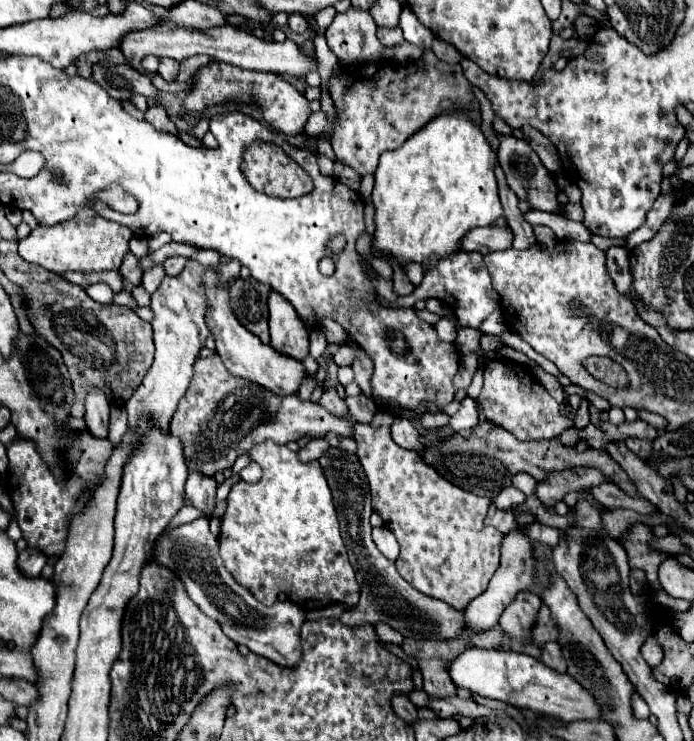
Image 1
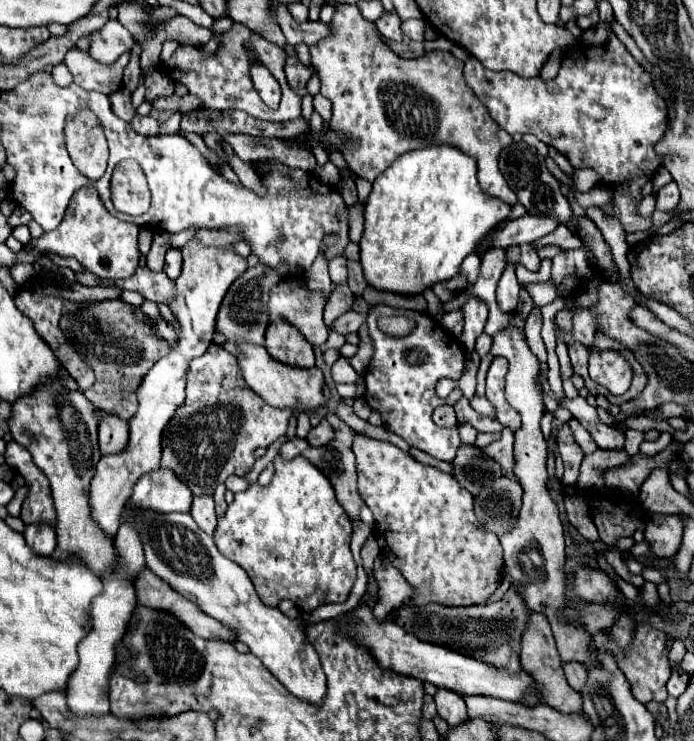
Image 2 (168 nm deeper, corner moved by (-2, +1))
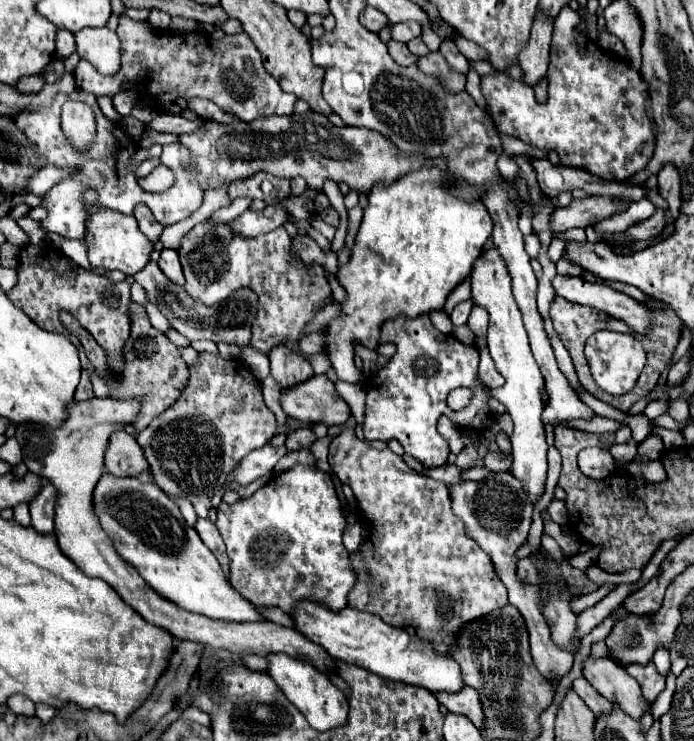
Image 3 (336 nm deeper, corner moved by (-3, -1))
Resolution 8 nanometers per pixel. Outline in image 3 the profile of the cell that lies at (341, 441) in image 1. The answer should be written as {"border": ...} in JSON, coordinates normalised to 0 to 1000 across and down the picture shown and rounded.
{"border":[[[427,579],[421,584],[415,584],[412,590],[412,606],[415,609],[427,609],[435,603],[447,603],[447,598],[455,592],[455,587],[447,579]]]}

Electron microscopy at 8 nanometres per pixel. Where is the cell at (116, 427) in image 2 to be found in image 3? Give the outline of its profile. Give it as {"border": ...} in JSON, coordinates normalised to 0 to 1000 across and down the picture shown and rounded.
{"border":[[[182,582],[161,587],[153,606],[153,633],[167,644],[196,644],[213,636],[213,622],[193,587],[184,587]]]}

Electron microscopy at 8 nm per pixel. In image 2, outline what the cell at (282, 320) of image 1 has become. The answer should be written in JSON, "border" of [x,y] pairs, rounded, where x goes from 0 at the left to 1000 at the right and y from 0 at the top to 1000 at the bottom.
{"border":[[[411,430],[388,436],[382,457],[382,468],[390,482],[425,495],[454,495],[451,466]]]}

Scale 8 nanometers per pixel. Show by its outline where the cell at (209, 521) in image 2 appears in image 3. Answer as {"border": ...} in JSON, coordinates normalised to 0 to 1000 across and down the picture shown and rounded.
{"border":[[[285,700],[282,703],[282,711],[280,711],[288,722],[288,727],[294,730],[294,735],[311,749],[314,760],[320,762],[323,773],[326,773],[326,781],[331,776],[331,765],[329,765],[329,749],[326,749],[326,738],[323,738],[323,730],[311,714],[311,709],[303,703],[303,700]]]}

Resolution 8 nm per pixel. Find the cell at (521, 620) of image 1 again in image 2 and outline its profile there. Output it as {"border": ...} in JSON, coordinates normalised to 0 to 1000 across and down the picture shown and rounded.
{"border":[[[762,825],[762,841],[751,857],[751,897],[754,897],[754,903],[771,908],[771,916],[782,924],[782,930],[788,930],[788,943],[785,943],[788,951],[794,951],[797,957],[805,957],[808,962],[837,960],[837,938],[831,933],[826,933],[811,914],[808,887],[800,873],[794,843],[782,827]]]}

